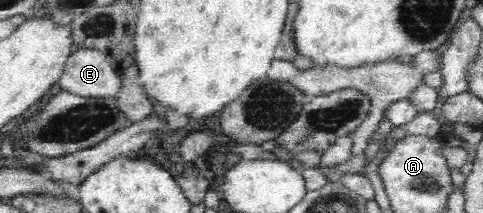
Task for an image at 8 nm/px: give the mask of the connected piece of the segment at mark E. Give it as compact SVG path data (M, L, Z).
M75 49L66 60L58 82L63 91L93 98L114 97L121 88L121 83L121 72L115 70L97 49Z

